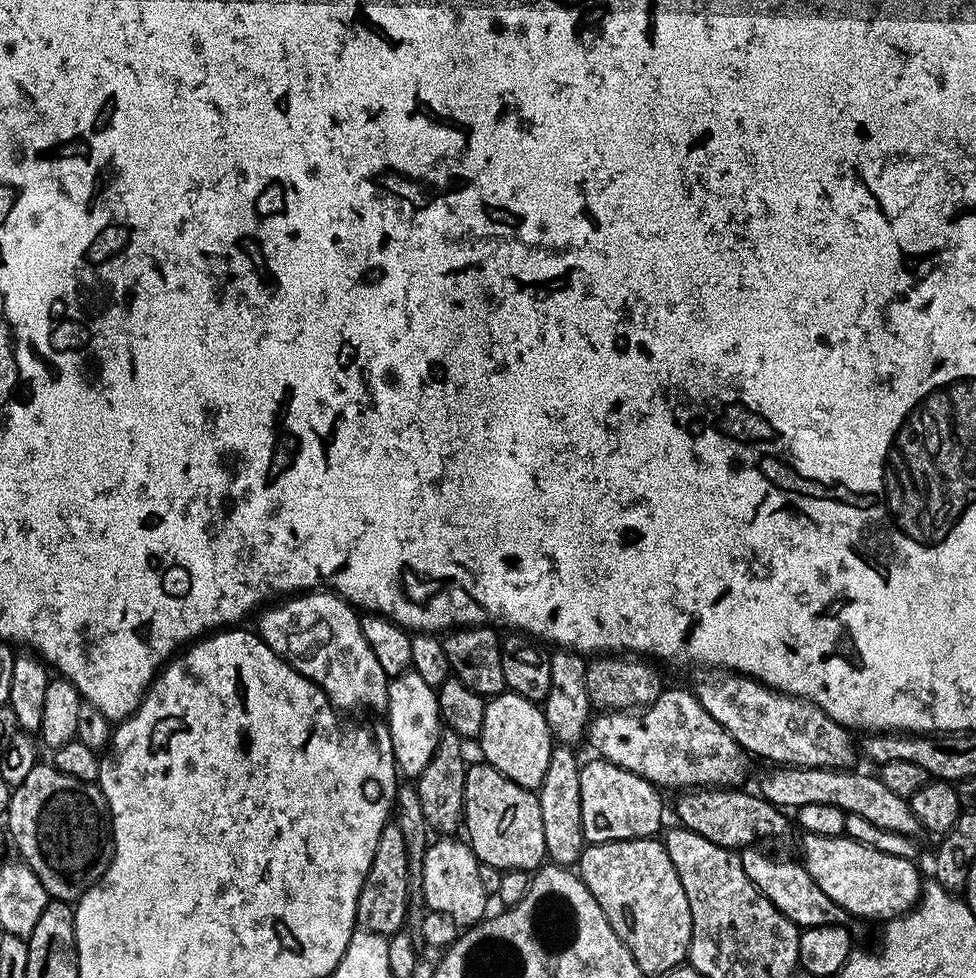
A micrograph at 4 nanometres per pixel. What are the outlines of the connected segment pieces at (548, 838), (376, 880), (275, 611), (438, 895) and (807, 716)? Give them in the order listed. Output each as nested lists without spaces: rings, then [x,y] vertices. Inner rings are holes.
[[[557,743],[550,754],[550,766],[546,766],[546,778],[542,778],[536,801],[542,810],[542,838],[545,857],[553,865],[571,869],[579,865],[586,841],[582,830],[582,760],[576,757],[575,747]]]
[[[387,824],[378,838],[374,862],[364,879],[356,907],[356,923],[376,935],[391,937],[405,927],[408,910],[408,858],[406,842],[395,824]]]
[[[327,590],[301,592],[265,607],[259,616],[260,639],[266,642],[266,646],[270,646],[270,650],[274,650],[274,654],[282,656],[291,668],[298,670],[310,682],[317,684],[324,691],[333,708],[343,710],[343,708],[356,708],[361,704],[364,708],[387,709],[390,678],[382,670],[378,658],[374,658],[374,650],[370,650],[370,642],[366,642],[366,634],[362,634],[357,609],[353,608],[347,600]]]
[[[436,838],[425,850],[422,866],[422,890],[424,903],[431,911],[450,914],[454,922],[461,926],[479,924],[489,911],[490,897],[482,890],[482,878],[478,878],[480,861],[472,853],[471,847],[463,839]]]
[[[708,670],[705,676],[694,685],[698,702],[742,746],[749,757],[761,756],[764,760],[772,760],[773,765],[789,768],[847,768],[855,769],[858,744],[852,741],[853,733],[842,727],[834,718],[830,718],[818,705],[811,704],[801,696],[788,696],[773,688],[767,688],[761,680],[753,680],[751,676],[741,676],[739,672]]]

